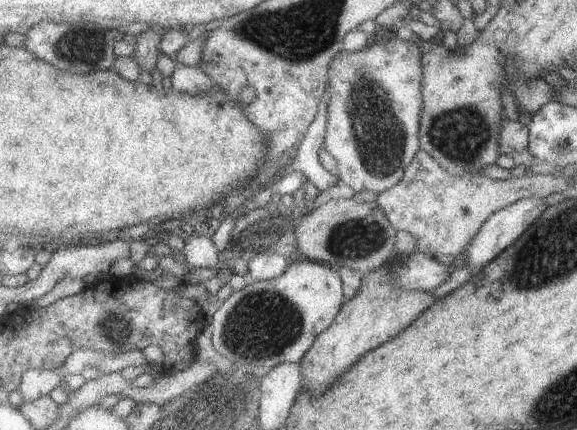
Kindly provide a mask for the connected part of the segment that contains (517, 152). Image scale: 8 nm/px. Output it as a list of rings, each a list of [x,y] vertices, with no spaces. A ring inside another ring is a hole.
[[[505,117],[500,132],[500,153],[513,158],[516,166],[526,165],[531,168],[540,162],[529,150],[530,132],[521,121],[509,121]]]

